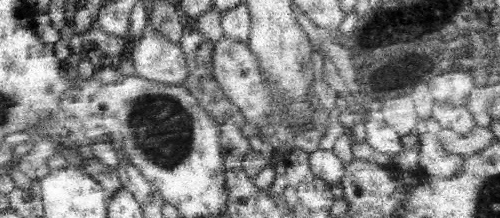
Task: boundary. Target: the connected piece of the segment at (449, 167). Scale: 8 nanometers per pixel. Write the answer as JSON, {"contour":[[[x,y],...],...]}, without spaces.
{"contour":[[[429,130],[421,133],[419,143],[418,166],[425,174],[437,178],[451,178],[463,170],[465,157],[447,153],[437,141],[436,133]]]}

